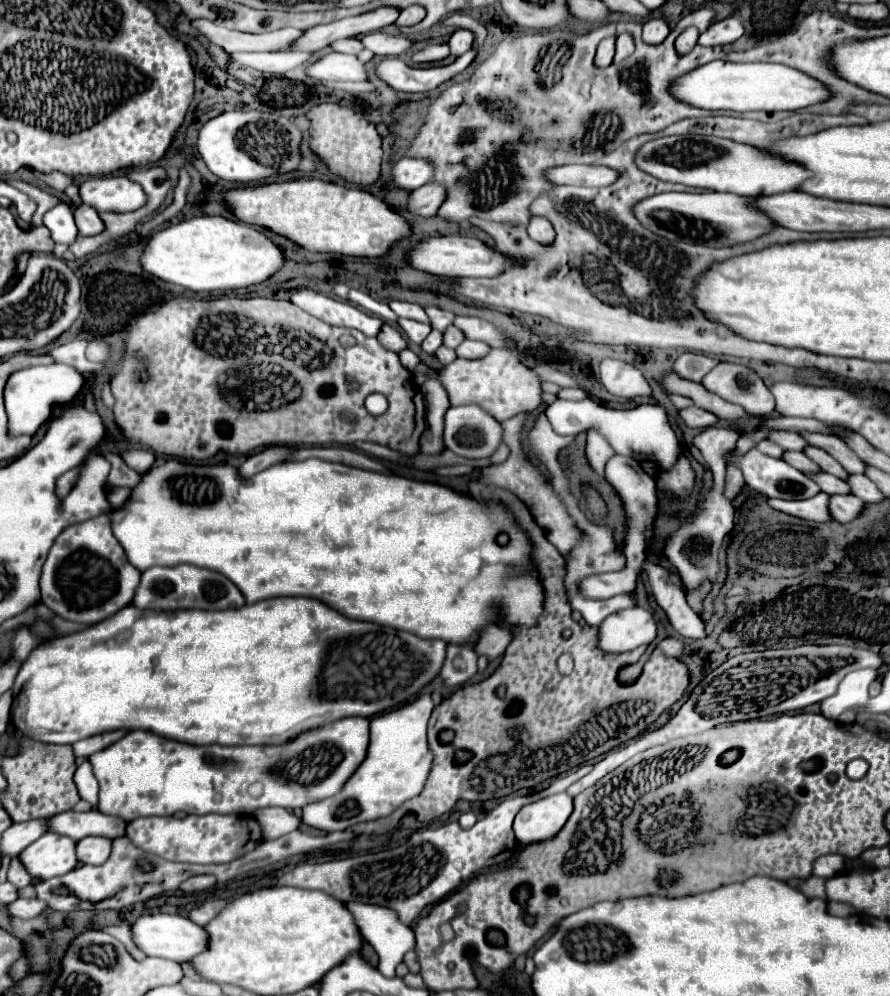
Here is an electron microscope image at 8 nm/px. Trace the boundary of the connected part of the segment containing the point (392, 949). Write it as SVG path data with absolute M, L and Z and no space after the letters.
M348 902L348 908L354 914L362 936L372 944L380 958L378 970L384 976L394 978L396 966L414 946L414 932L408 926L404 928L398 916L388 908L362 902Z

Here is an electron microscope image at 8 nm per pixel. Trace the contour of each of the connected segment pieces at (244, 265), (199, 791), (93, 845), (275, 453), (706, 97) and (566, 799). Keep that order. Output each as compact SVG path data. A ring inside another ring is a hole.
M196 216L160 230L150 238L140 264L146 272L164 282L172 282L194 292L236 290L260 284L280 272L284 266L284 252L270 238L264 228L246 226L246 222L222 216Z
M346 717L332 724L308 730L282 746L192 746L154 736L148 730L132 730L108 748L92 754L90 764L100 784L98 808L104 814L132 822L140 816L186 814L252 814L258 808L280 806L286 810L330 798L342 790L346 780L364 762L369 746L370 719Z
M88 836L78 840L76 854L82 864L104 864L110 858L112 840L100 836Z
M272 446L272 448L266 448L266 450L250 456L250 458L238 468L238 472L240 472L244 478L252 478L254 474L266 470L268 466L278 464L278 462L284 462L284 458L288 456L290 450L292 450L292 448L288 448L288 446Z
M714 60L688 72L686 76L678 78L672 84L670 92L682 102L688 102L704 110L734 110L734 112L800 110L812 104L826 102L832 96L832 92L824 84L820 84L820 80L804 74L802 70L784 64L760 64L760 62L734 64L724 60ZM710 106L736 106L736 108L710 108Z
M566 792L524 806L514 818L514 834L520 844L554 838L572 814L572 798Z

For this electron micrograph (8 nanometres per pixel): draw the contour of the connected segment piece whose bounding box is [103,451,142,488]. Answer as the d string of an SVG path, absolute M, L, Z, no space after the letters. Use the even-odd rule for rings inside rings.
M104 451L103 455L108 458L112 466L110 476L108 476L108 484L110 486L126 486L126 488L132 488L132 486L136 486L136 482L140 482L142 474L134 472L132 468L128 468L117 452Z

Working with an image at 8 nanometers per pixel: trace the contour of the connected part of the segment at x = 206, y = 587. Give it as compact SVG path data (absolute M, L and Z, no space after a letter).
M192 564L180 566L154 566L142 572L142 582L134 596L136 608L150 610L180 610L180 608L200 608L200 610L228 610L240 608L246 600L238 586L224 574L208 568L198 568Z

